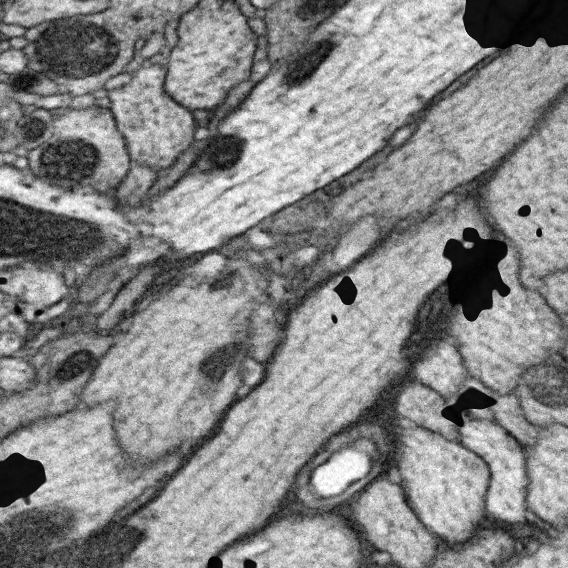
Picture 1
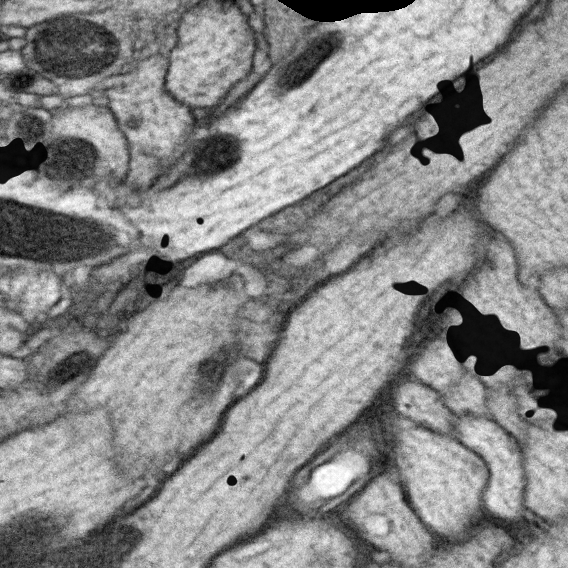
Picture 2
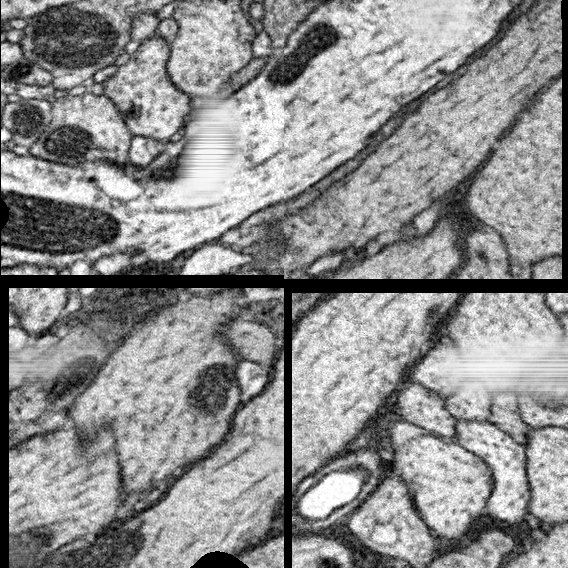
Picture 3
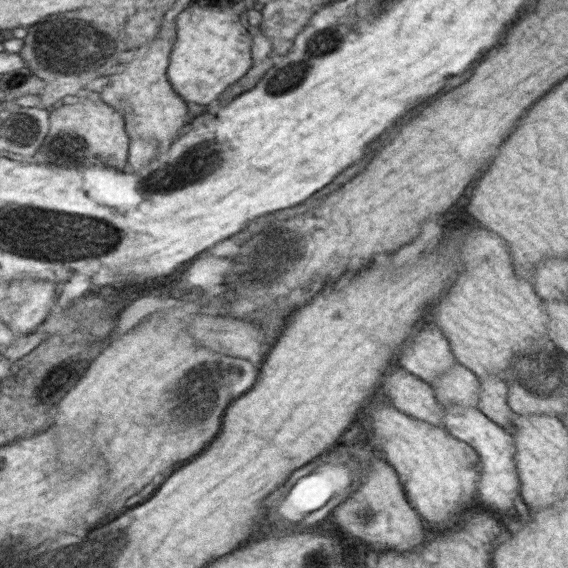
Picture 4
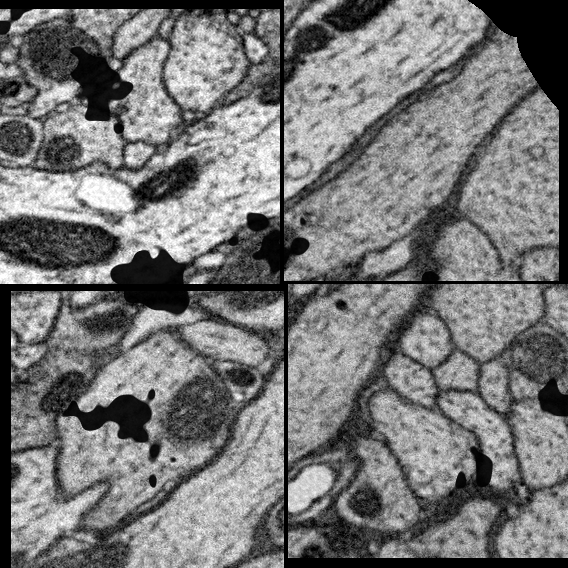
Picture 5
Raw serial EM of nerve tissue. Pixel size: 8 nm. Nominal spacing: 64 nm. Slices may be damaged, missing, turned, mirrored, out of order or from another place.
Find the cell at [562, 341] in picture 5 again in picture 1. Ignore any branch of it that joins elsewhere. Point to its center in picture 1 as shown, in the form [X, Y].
[552, 392]

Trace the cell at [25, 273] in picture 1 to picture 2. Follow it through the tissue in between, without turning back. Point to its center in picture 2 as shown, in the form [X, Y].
[33, 292]

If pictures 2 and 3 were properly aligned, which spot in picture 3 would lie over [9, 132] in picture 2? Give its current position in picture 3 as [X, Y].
[9, 123]

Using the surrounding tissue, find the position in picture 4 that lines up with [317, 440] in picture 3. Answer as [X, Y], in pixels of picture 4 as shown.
[309, 431]

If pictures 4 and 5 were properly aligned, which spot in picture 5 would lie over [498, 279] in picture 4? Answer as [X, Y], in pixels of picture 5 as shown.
[489, 275]

